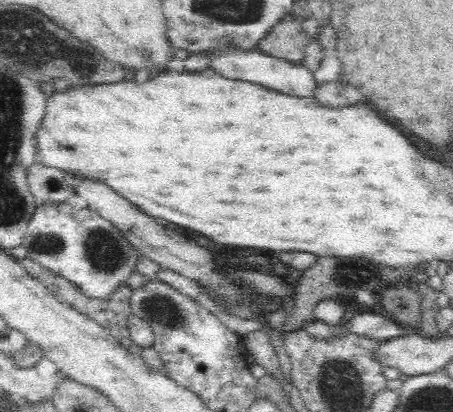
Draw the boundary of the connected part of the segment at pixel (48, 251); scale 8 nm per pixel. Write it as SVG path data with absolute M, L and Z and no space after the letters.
M67 202L38 205L31 222L27 224L22 245L27 249L29 258L55 275L76 284L89 298L105 298L115 292L121 284L127 283L129 276L137 271L140 257L139 252L123 236L123 233L108 220L103 219L89 207L77 209Z

